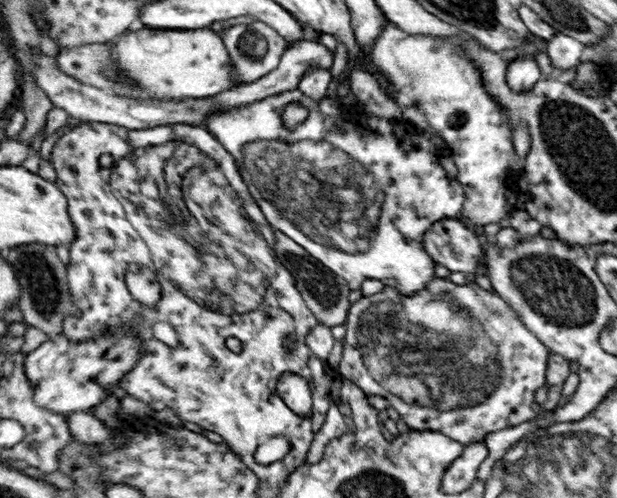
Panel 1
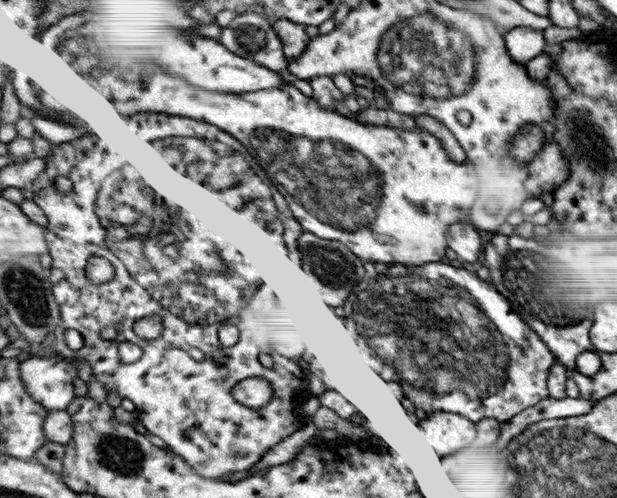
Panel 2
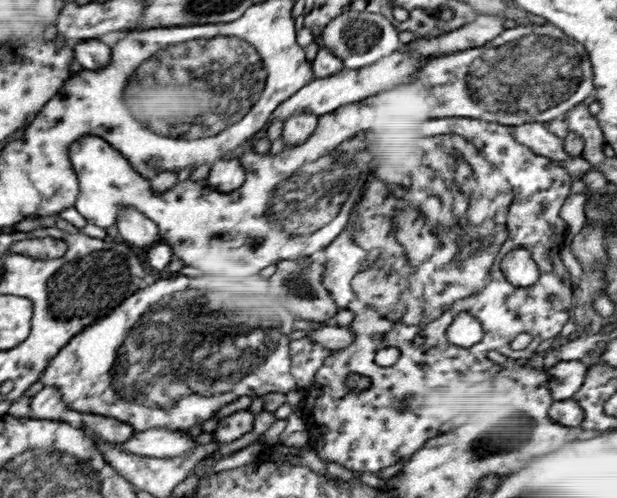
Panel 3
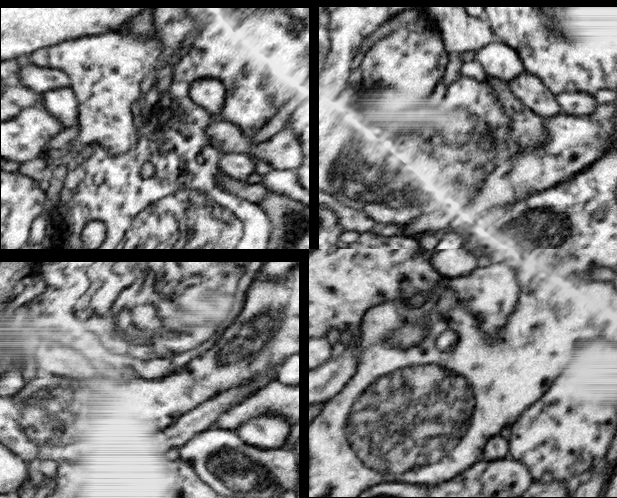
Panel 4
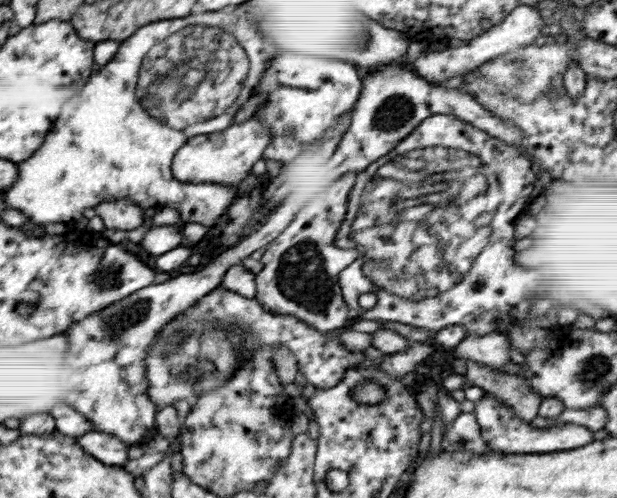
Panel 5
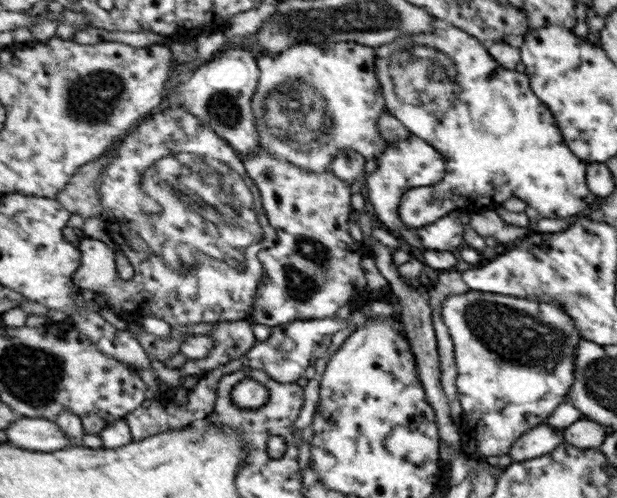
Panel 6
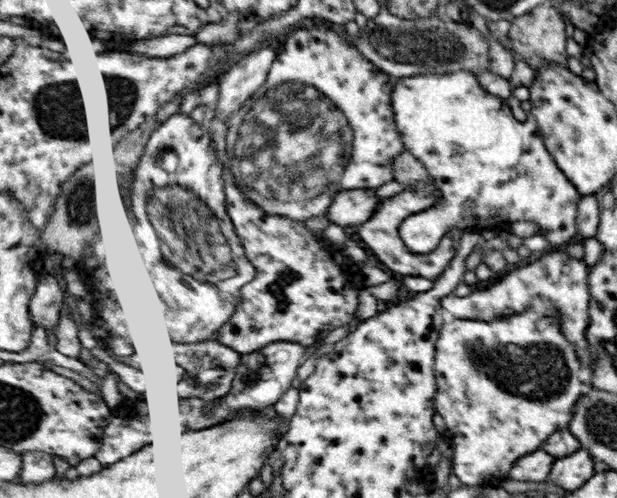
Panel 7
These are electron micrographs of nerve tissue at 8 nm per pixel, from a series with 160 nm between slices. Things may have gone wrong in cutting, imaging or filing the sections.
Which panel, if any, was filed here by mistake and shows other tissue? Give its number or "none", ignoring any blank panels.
none

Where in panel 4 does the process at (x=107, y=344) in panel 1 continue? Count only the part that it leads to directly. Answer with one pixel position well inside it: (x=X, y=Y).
(x=63, y=105)

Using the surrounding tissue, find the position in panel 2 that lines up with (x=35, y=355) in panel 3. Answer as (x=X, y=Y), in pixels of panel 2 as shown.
(x=583, y=355)

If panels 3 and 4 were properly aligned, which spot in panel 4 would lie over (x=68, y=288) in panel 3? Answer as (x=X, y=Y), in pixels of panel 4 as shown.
(x=563, y=229)

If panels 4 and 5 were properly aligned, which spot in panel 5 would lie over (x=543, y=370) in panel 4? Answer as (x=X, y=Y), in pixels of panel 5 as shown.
(x=63, y=126)

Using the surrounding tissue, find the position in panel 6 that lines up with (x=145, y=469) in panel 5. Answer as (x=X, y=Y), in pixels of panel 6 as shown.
(x=471, y=469)

